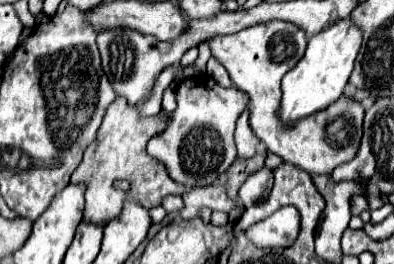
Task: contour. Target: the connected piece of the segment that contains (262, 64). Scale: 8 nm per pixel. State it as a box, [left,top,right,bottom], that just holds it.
[207,20,365,174]

